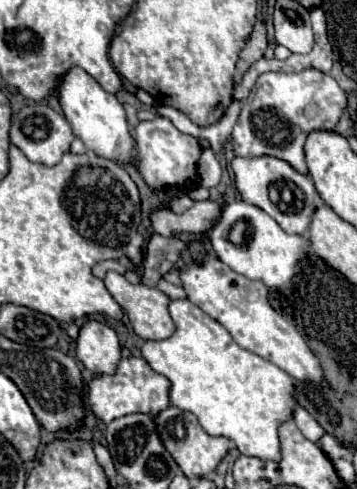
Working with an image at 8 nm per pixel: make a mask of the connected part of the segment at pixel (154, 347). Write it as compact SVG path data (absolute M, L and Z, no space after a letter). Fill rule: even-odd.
M180 299L170 301L170 315L174 317L176 333L164 341L146 341L142 347L142 357L150 363L154 371L170 379L172 405L196 415L206 433L232 439L242 455L258 457L262 461L280 461L278 427L294 415L294 379L276 365L270 365L270 361L262 361L258 355L238 347L232 335L218 321L208 317L198 305Z

